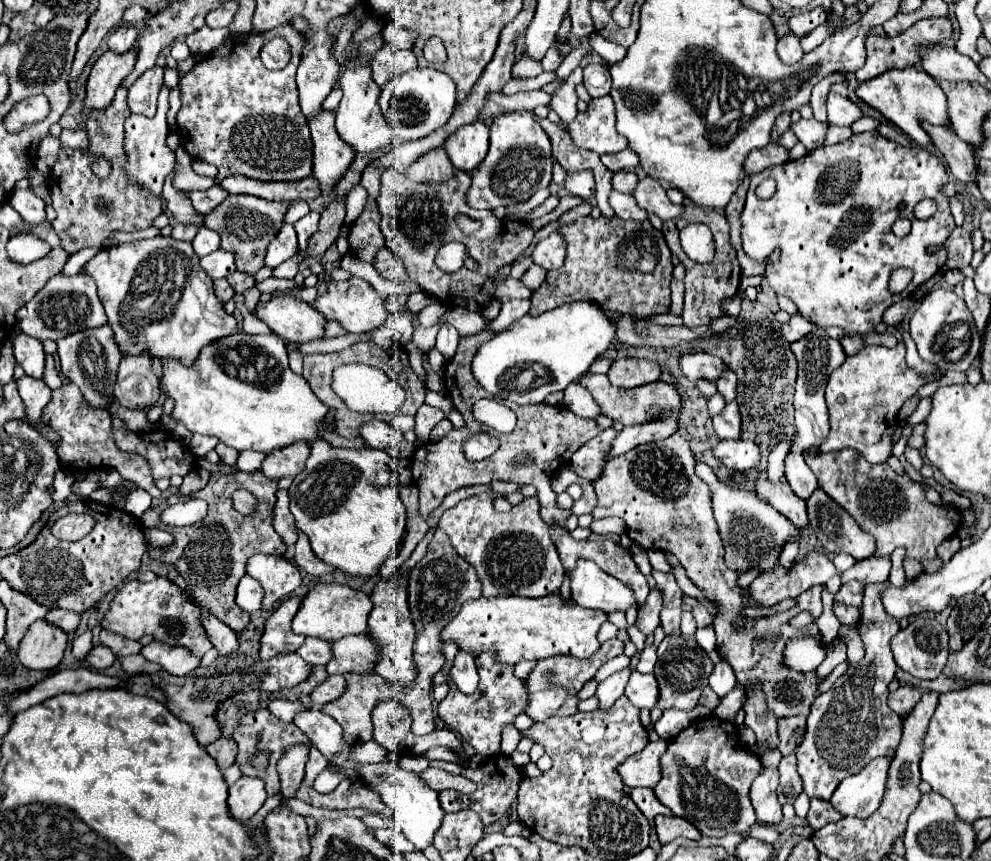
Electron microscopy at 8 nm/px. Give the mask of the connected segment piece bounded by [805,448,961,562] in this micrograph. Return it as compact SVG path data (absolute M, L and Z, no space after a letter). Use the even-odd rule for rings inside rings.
M847 448L847 450L839 450L839 452L829 452L829 454L821 454L821 452L805 452L805 462L811 466L811 470L815 472L819 486L839 504L843 506L853 518L855 522L861 526L863 532L869 532L875 542L877 542L877 550L873 556L881 558L881 556L891 556L893 550L897 548L905 548L907 558L913 558L917 562L923 560L933 560L937 558L937 548L951 536L955 536L955 532L961 526L961 512L959 508L955 508L953 504L941 504L935 506L925 498L923 488L909 478L909 474L897 474L887 462L881 464L869 464L861 452Z

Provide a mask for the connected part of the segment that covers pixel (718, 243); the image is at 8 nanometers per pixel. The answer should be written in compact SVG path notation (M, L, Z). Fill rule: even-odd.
M685 202L685 214L681 218L677 218L677 220L663 222L663 234L665 234L667 246L671 248L673 254L677 254L677 258L681 260L681 264L687 270L687 276L683 280L685 282L685 306L683 306L683 322L685 322L685 326L689 326L689 328L709 326L715 318L727 316L725 310L723 310L723 302L737 294L739 280L741 280L741 268L739 268L739 262L737 262L735 250L729 244L729 224L727 224L725 216L715 212L715 210L705 210L705 208L699 208L699 206L691 204L691 202ZM691 222L707 224L711 228L711 232L713 232L713 238L715 238L715 258L713 258L711 264L695 264L681 250L679 228L685 228Z

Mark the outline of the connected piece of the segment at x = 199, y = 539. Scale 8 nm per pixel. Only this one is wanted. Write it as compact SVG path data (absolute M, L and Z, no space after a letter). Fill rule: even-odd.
M261 470L233 472L233 474L215 472L215 474L211 474L209 484L197 492L197 498L203 498L209 504L205 520L191 524L191 526L183 526L183 528L169 528L169 526L161 524L161 520L159 520L159 514L169 506L169 502L163 502L161 506L151 506L141 516L143 528L161 528L161 530L171 532L175 538L171 546L149 548L149 556L163 564L175 566L179 576L187 582L187 592L193 592L193 596L197 596L197 600L201 600L201 604L205 604L205 608L209 608L209 612L213 612L221 622L225 622L235 632L243 632L249 624L249 614L241 612L241 608L237 608L237 604L233 600L235 590L237 590L237 580L241 580L241 576L245 576L247 560L257 552L283 556L287 550L287 546L283 544L283 540L279 538L279 534L273 528L277 482L279 480L269 480ZM237 488L247 488L249 492L253 492L257 496L259 506L257 506L257 514L253 518L245 518L233 510L231 494Z

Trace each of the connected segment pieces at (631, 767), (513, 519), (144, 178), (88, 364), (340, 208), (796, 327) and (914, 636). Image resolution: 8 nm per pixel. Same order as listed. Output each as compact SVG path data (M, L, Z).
M667 740L649 742L649 746L645 750L629 756L619 768L619 774L623 776L625 786L653 788L653 784L657 784L657 780L661 780L661 772L659 772L661 756L665 754L667 744L669 744Z
M479 494L443 512L441 528L453 548L477 570L483 584L483 596L527 596L539 598L559 590L565 568L549 540L549 526L539 516L539 498L525 498L509 512L495 512L489 494Z
M163 84L159 92L159 104L153 118L131 114L125 122L125 150L127 150L127 174L135 184L147 186L155 196L161 196L163 180L175 166L175 154L165 146L165 138L169 134L167 126L167 110L169 110L169 88Z
M109 326L83 330L57 340L57 346L59 346L59 358L61 358L61 374L79 386L81 394L85 396L85 402L91 408L109 410L109 406L115 402L113 384L117 382L117 368L123 358L121 348L117 348L113 330Z
M333 202L331 206L327 206L327 210L321 214L319 230L309 238L305 258L317 258L325 254L325 250L337 240L339 230L343 226L343 218L345 218L343 202Z
M793 314L787 322L781 324L781 332L785 336L787 342L795 342L795 340L801 340L803 336L807 336L809 332L813 330L813 324L805 318L801 318L799 314Z
M917 618L907 628L901 628L897 632L897 636L893 636L891 650L895 654L897 666L901 670L905 670L907 674L911 674L915 678L937 678L943 672L945 662L947 662L947 654L949 654L947 642L949 642L949 636L937 620Z

